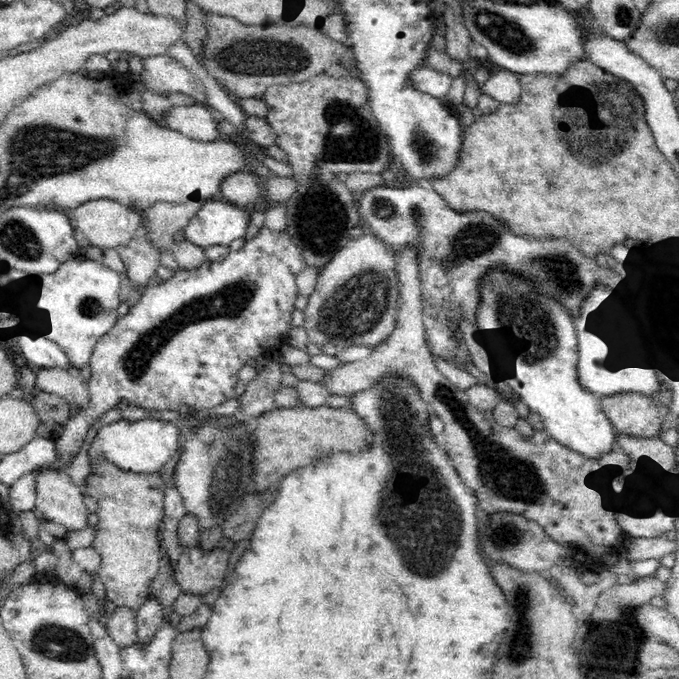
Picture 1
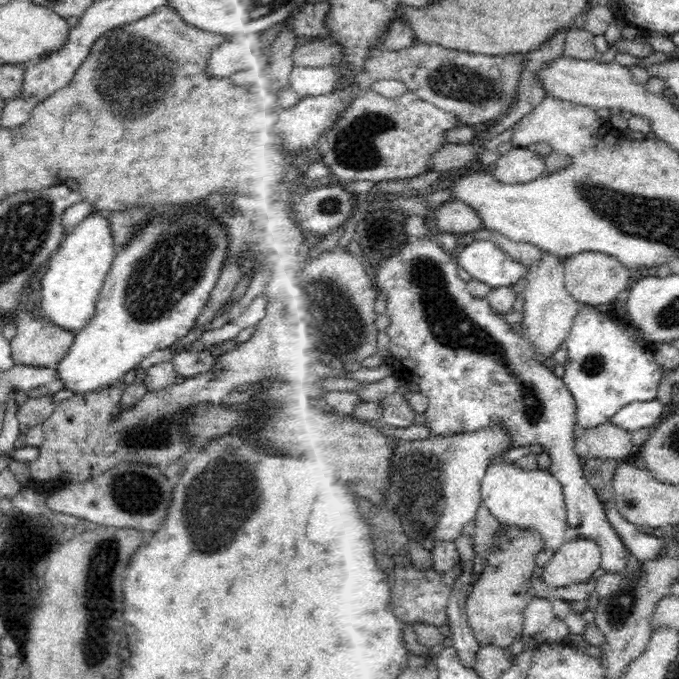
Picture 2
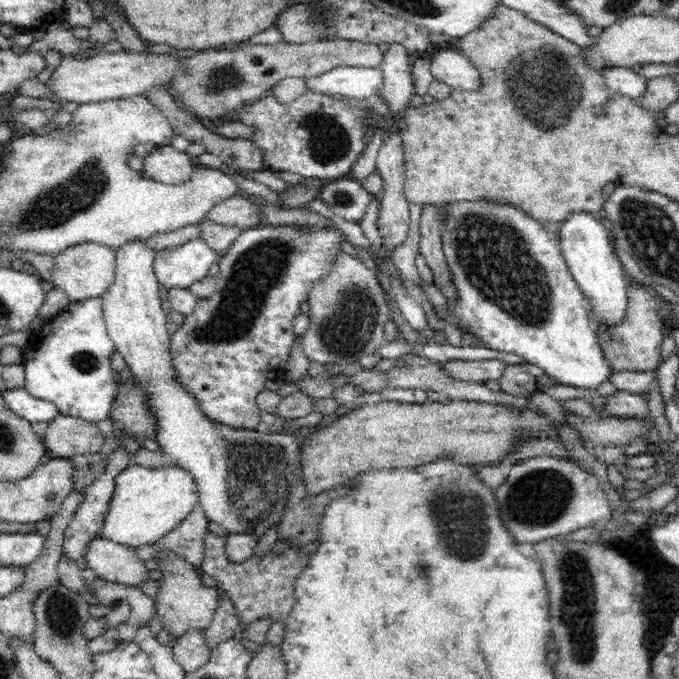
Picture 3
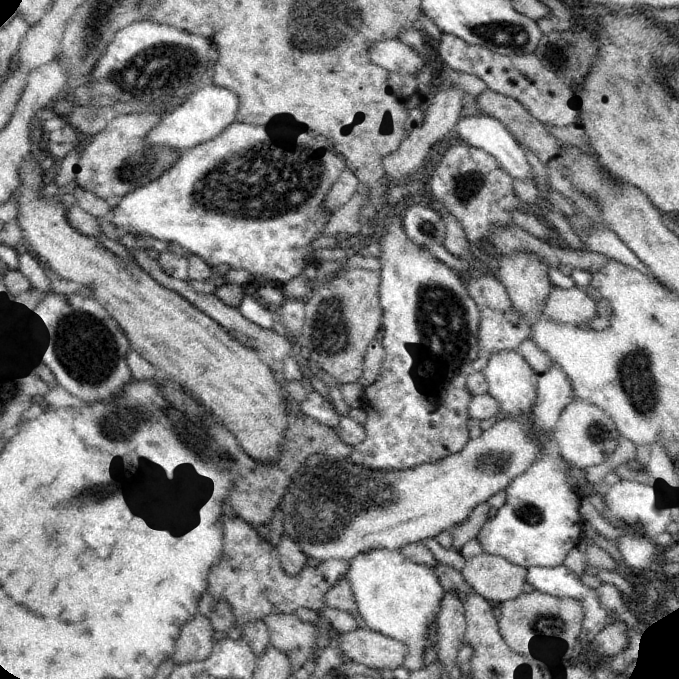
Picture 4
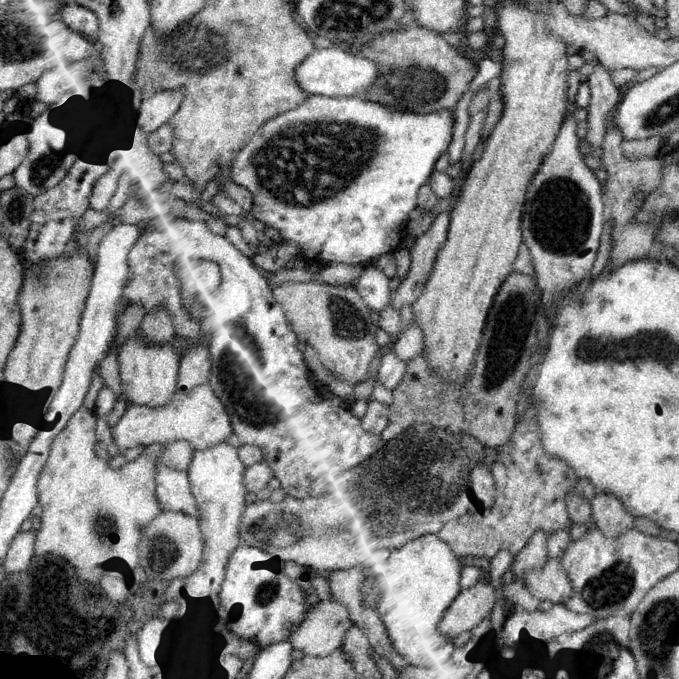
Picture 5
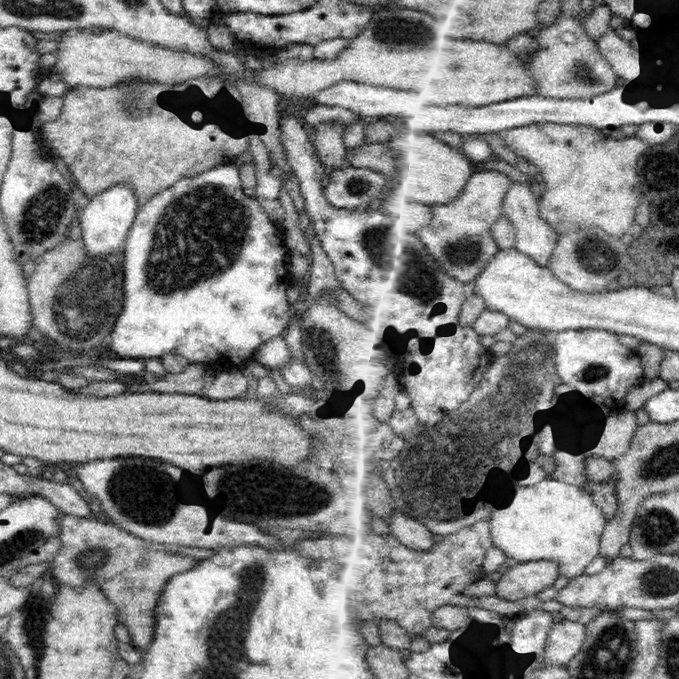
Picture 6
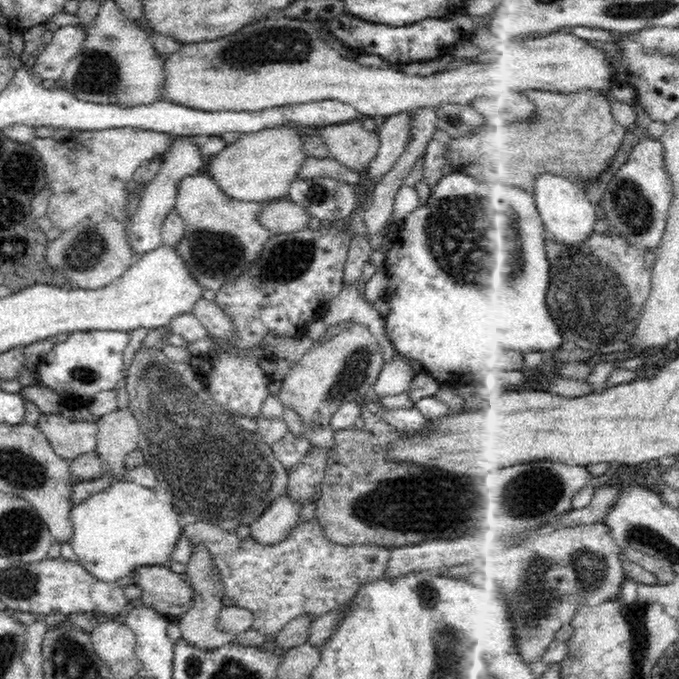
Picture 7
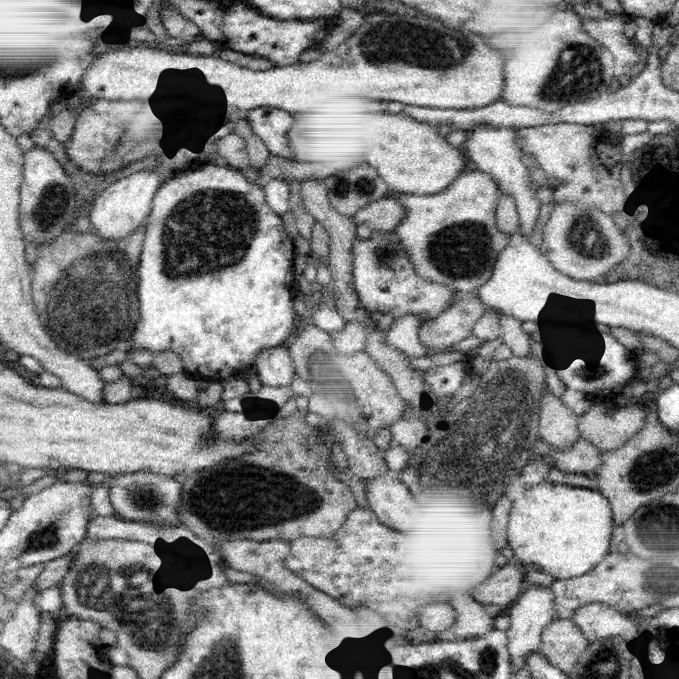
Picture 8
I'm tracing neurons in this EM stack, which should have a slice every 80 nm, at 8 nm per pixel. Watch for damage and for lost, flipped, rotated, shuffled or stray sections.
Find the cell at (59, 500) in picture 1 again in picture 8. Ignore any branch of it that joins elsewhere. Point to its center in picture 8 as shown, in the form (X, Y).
(499, 590)

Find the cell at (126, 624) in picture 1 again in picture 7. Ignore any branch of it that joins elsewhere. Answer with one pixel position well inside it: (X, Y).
(199, 626)

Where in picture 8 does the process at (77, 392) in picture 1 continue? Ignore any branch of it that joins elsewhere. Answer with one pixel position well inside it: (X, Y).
(605, 433)

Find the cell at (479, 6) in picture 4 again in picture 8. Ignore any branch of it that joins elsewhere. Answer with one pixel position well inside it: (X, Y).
(295, 2)

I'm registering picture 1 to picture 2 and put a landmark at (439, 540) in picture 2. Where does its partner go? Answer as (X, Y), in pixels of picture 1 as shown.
(202, 510)

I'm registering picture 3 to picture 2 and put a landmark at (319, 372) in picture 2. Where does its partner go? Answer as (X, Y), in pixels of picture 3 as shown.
(358, 367)

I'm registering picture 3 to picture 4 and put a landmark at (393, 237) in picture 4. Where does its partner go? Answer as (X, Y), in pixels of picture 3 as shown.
(358, 225)

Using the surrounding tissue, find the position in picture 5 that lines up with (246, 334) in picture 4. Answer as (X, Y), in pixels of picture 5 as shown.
(414, 282)

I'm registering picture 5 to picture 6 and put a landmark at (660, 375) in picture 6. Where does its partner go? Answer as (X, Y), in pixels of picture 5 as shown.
(244, 654)

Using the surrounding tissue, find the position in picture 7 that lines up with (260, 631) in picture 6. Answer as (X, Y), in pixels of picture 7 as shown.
(418, 642)

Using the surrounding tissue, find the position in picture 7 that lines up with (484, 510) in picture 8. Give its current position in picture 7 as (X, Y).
(193, 516)

